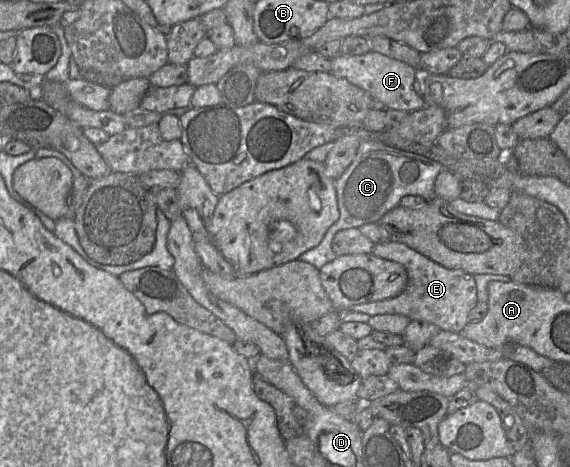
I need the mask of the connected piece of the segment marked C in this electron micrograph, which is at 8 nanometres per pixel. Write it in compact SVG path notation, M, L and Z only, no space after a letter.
M363 134L353 162L335 180L339 219L327 230L319 245L307 250L298 259L320 269L337 257L332 249L332 240L337 232L377 223L388 211L397 207L405 196L415 195L430 201L435 196L436 177L443 169L440 163L425 156L389 147L376 137Z

